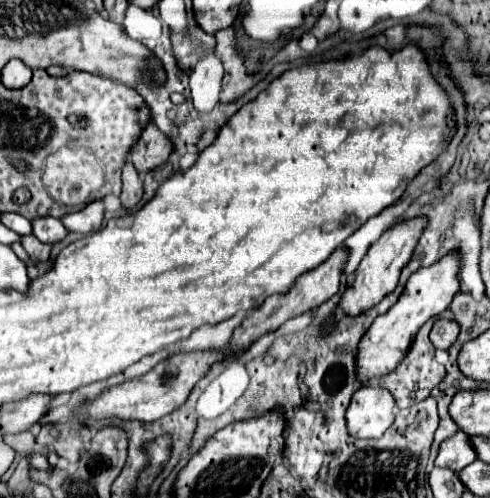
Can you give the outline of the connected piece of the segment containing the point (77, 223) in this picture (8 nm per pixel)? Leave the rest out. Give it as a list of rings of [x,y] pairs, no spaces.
[[[96,199],[88,203],[84,209],[62,217],[62,223],[66,225],[66,229],[74,233],[94,233],[102,227],[102,219],[104,219],[104,203],[102,199]]]

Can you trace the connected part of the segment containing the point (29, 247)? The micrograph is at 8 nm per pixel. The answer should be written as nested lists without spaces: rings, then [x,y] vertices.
[[[24,235],[20,243],[22,243],[22,247],[26,249],[26,253],[30,255],[30,263],[32,263],[32,265],[38,265],[38,263],[50,259],[50,249],[52,249],[50,243],[38,241],[34,235]]]

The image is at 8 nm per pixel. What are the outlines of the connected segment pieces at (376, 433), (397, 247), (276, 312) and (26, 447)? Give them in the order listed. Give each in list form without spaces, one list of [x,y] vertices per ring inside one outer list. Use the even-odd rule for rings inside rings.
[[[360,387],[346,409],[346,427],[352,437],[382,437],[394,421],[394,399],[384,387]]]
[[[426,217],[404,219],[404,221],[396,223],[394,227],[390,227],[388,231],[384,231],[382,237],[368,247],[368,251],[366,251],[364,259],[360,261],[358,269],[354,271],[354,275],[348,275],[348,285],[346,285],[346,291],[338,305],[342,309],[342,313],[358,315],[358,313],[378,305],[378,301],[394,289],[394,285],[398,283],[398,277],[400,277],[400,271],[410,261],[414,247],[420,241],[426,225],[428,225]]]
[[[338,247],[324,263],[320,263],[318,267],[306,271],[302,277],[296,279],[296,283],[290,287],[288,293],[284,295],[274,295],[274,297],[268,297],[260,309],[256,309],[248,319],[246,319],[246,345],[250,345],[252,341],[256,341],[258,337],[262,337],[264,333],[268,331],[276,331],[280,325],[284,325],[288,319],[308,311],[308,309],[314,309],[318,307],[320,303],[328,301],[332,295],[338,293],[338,287],[340,287],[340,277],[342,277],[342,267],[346,265],[348,261],[348,255],[350,255],[350,249],[348,247]]]
[[[16,433],[16,435],[6,435],[4,437],[6,443],[10,443],[18,453],[26,455],[26,453],[32,453],[36,447],[34,447],[34,435],[32,433]]]

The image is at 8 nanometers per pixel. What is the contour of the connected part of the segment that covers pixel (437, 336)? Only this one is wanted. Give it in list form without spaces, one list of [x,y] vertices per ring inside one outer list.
[[[438,319],[438,321],[434,323],[434,329],[430,331],[430,341],[432,341],[432,345],[434,345],[436,349],[448,351],[448,349],[454,345],[454,341],[456,341],[458,331],[460,331],[460,327],[458,327],[456,321]]]

